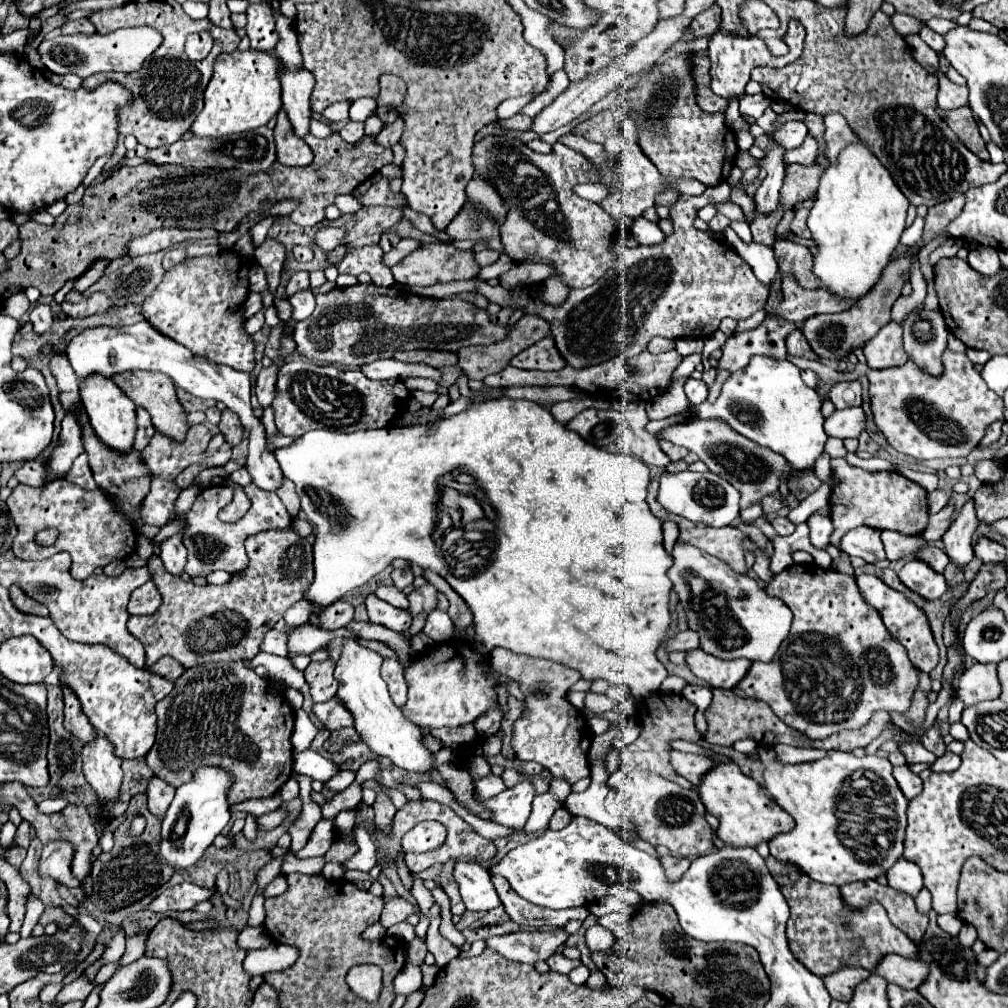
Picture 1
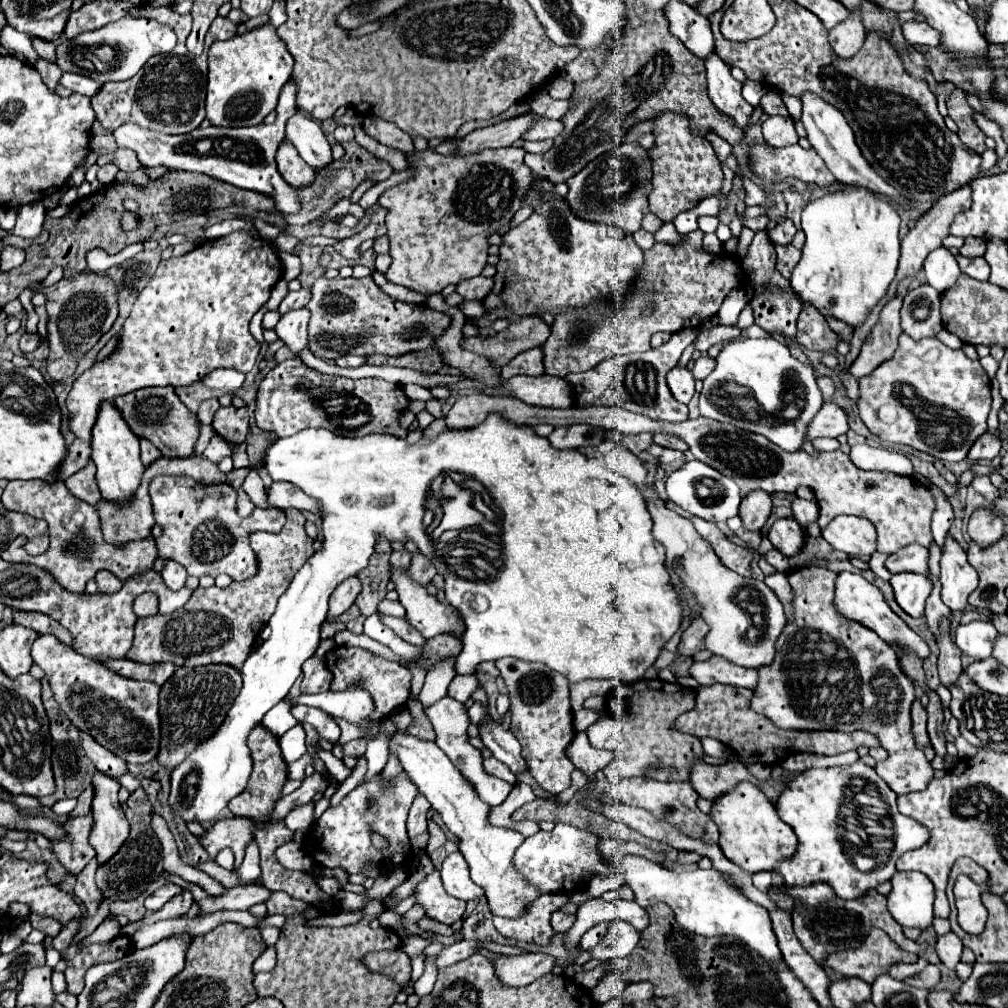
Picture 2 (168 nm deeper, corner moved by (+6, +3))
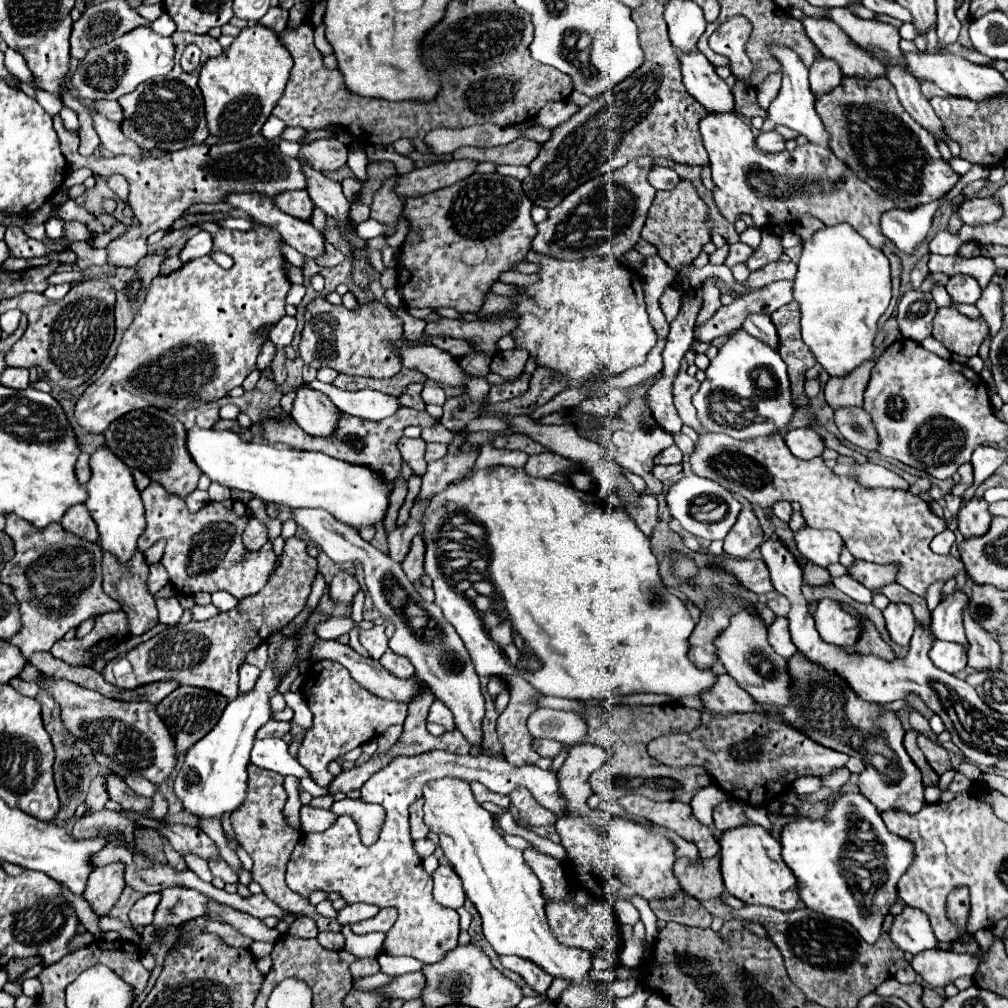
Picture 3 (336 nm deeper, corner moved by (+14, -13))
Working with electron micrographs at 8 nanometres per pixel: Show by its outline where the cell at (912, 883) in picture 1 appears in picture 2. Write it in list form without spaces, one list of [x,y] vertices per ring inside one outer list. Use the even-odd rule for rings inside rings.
[[[900,872],[892,876],[892,890],[888,894],[888,910],[902,926],[926,928],[932,924],[934,888],[922,872]]]

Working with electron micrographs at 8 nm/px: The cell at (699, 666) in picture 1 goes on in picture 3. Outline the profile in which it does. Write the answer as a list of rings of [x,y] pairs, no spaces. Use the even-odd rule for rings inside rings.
[[[728,674],[718,678],[718,684],[702,694],[704,706],[712,714],[744,714],[744,712],[756,712],[756,702],[754,698],[742,690],[736,680]]]

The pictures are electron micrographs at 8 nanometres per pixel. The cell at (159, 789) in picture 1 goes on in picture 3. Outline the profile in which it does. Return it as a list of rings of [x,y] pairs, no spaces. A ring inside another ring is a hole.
[[[210,902],[208,904],[208,912],[220,914],[226,922],[230,922],[230,926],[234,926],[236,930],[240,930],[244,936],[250,936],[252,940],[264,940],[264,942],[276,942],[280,938],[278,930],[266,928],[262,920],[250,916],[250,914],[242,914],[230,906],[222,906],[218,902]]]

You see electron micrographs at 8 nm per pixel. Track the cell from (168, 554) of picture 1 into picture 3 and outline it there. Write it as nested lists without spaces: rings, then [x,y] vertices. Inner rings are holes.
[[[168,598],[168,600],[156,600],[158,612],[160,612],[160,622],[166,626],[176,626],[184,614],[184,608],[180,606],[180,602],[176,598]]]

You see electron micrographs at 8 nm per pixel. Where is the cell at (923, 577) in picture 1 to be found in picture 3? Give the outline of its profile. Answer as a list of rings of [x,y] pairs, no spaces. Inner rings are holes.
[[[890,604],[884,610],[884,620],[890,638],[900,646],[908,646],[912,632],[916,628],[916,618],[912,610],[906,608],[906,604]]]

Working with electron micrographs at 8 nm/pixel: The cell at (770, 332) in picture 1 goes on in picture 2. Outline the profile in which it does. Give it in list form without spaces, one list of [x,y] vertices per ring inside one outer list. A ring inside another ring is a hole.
[[[700,356],[700,358],[694,362],[692,374],[694,374],[694,378],[704,380],[714,368],[716,368],[716,360],[714,360],[714,358],[710,358],[710,356]]]

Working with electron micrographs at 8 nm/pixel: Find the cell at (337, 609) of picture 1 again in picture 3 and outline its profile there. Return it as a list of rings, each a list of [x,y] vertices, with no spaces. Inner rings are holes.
[[[338,572],[330,584],[330,596],[336,604],[348,604],[354,600],[354,594],[360,590],[358,580],[348,572]]]

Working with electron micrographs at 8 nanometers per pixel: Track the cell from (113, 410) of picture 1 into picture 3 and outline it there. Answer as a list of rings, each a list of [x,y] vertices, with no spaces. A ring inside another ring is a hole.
[[[106,446],[98,448],[92,456],[92,478],[86,484],[86,490],[88,490],[86,506],[98,526],[100,548],[114,554],[120,564],[128,564],[128,560],[138,550],[136,542],[146,528],[144,506],[140,500],[140,492],[134,486],[134,478],[130,470]]]

